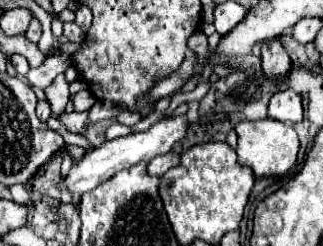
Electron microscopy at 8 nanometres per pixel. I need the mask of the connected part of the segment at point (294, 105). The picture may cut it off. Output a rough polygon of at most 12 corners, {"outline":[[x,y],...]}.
{"outline":[[287,89],[269,99],[267,115],[287,125],[303,119],[301,95]]}

